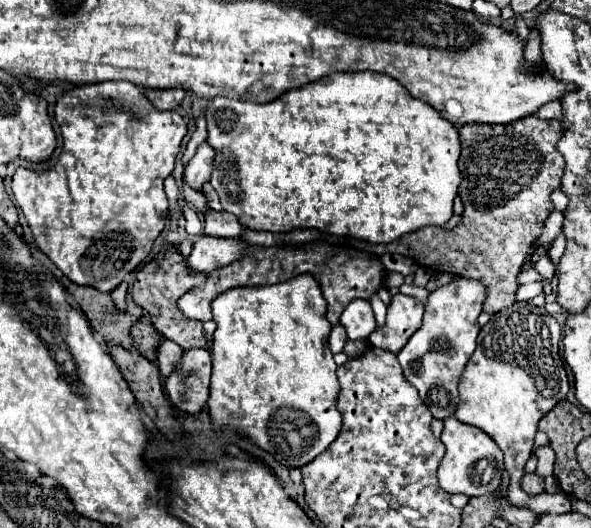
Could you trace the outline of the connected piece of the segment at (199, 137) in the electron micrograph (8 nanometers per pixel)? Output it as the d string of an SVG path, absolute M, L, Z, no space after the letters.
M199 117L197 119L197 131L193 133L193 137L191 137L191 141L189 141L189 145L187 145L187 149L183 151L183 157L181 157L181 163L183 163L183 167L185 167L185 163L187 163L187 159L195 153L195 149L203 143L207 139L207 127L205 127L205 119L203 117Z

